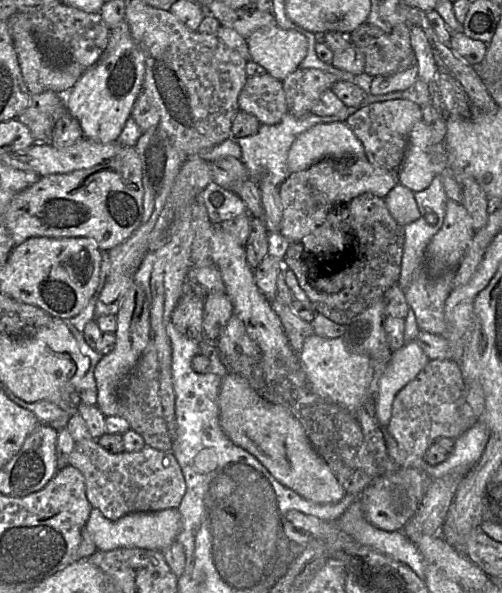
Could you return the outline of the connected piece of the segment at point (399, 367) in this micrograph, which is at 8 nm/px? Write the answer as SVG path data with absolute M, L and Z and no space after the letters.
M416 340L406 342L394 351L379 380L376 417L380 425L389 423L396 394L429 362Z

